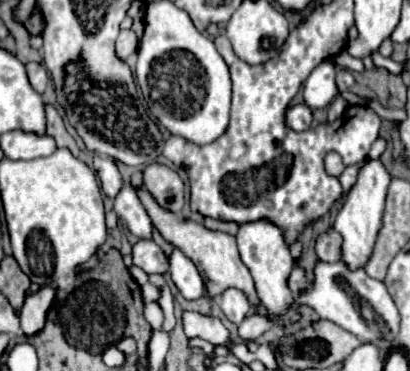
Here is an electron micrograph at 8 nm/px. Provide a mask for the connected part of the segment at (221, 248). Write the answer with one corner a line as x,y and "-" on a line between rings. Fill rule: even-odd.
137,190
139,192
139,198
153,222
153,226
161,232
161,236
171,242
175,248
183,250
187,258
193,260
193,264
197,266
203,282
205,282
205,298
211,300
211,298
217,298
221,296
227,288
237,288
241,290
247,300
259,308
259,298
257,298
257,290
255,290
255,284
253,284
253,278
249,274
249,268
241,262
239,258
239,250
237,250
237,242
235,242
235,236
229,236
225,232
211,232
207,230
203,224
197,224
193,220
185,220
173,212
167,212
163,208
159,208
159,204
155,204
155,200
151,200
151,194
147,190

